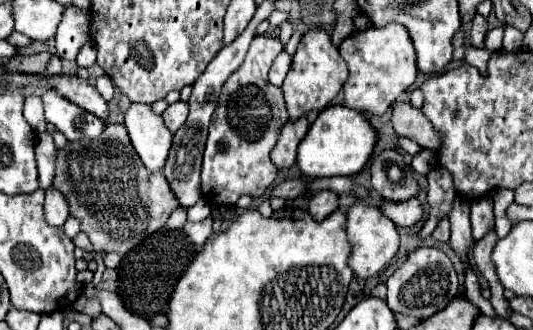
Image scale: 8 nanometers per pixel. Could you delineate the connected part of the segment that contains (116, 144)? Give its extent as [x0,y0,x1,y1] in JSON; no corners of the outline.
[53,124,181,254]

